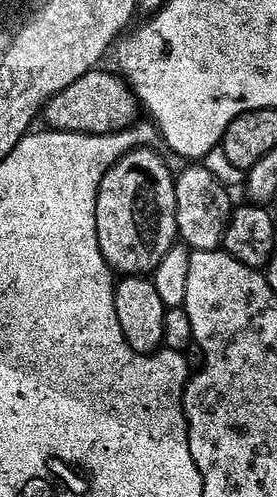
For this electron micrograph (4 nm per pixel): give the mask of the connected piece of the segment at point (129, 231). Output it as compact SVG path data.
M136 147L107 168L101 183L97 187L95 204L95 226L97 243L105 263L119 275L151 275L157 263L165 259L165 251L176 244L177 219L175 218L175 197L173 169L163 162L163 157L155 147Z

